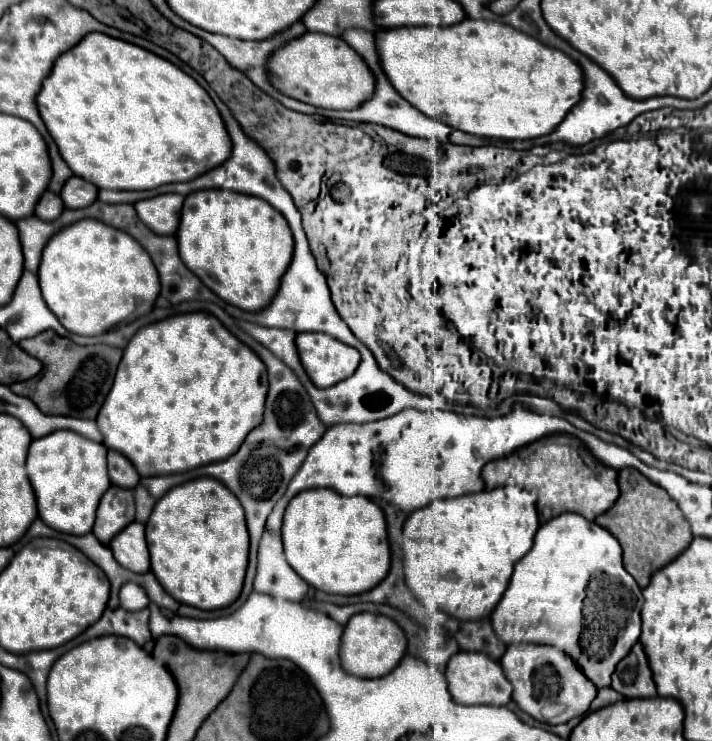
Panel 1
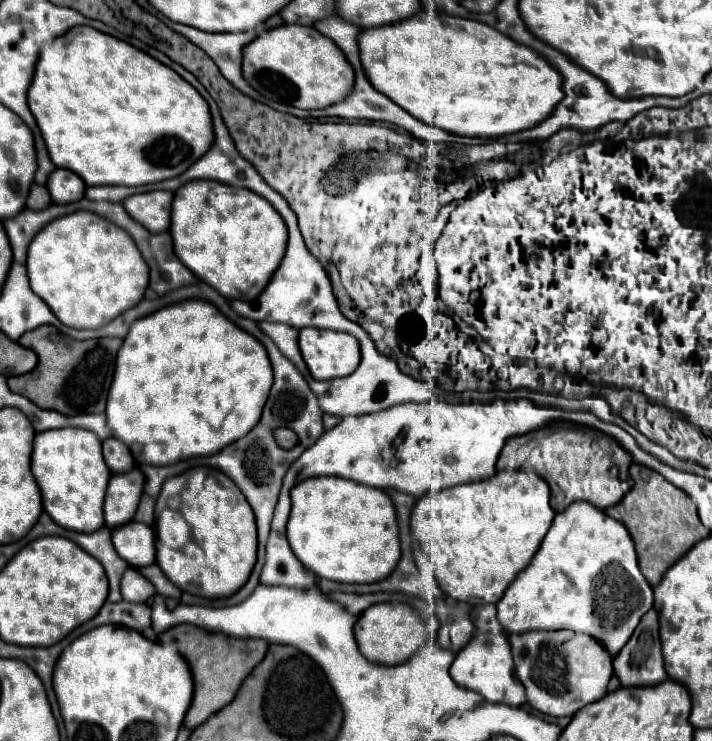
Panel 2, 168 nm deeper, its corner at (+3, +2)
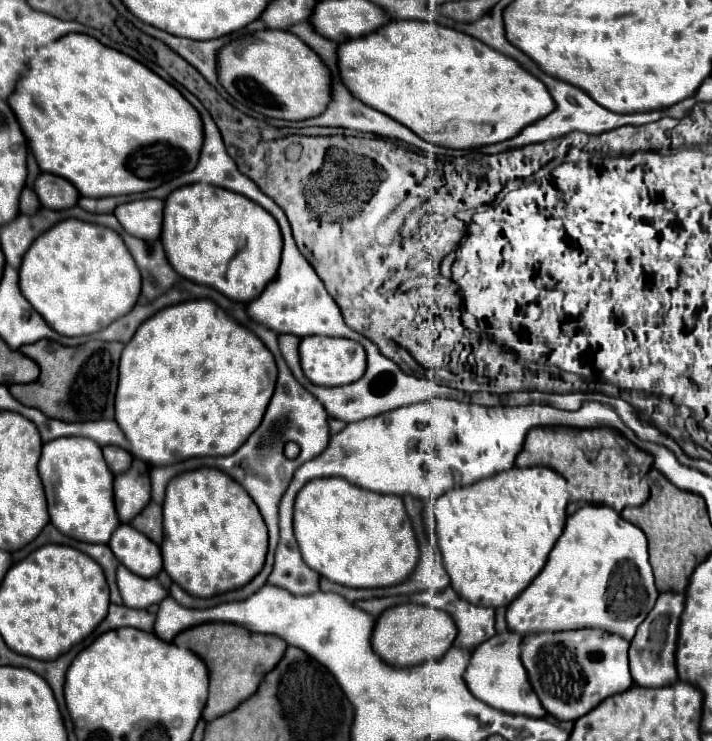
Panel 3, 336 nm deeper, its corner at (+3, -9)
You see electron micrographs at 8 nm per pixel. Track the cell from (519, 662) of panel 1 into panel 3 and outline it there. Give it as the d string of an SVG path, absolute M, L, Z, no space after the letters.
M605 631L541 633L523 639L521 661L545 711L559 721L575 721L593 711L603 699L633 685L633 679L629 679L627 649L629 643L625 639L617 639L617 635Z

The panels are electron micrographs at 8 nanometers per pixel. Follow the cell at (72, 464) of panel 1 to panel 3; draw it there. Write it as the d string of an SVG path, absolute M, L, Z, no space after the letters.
M85 437L53 439L43 445L39 475L45 487L51 523L67 537L85 543L107 543L119 527L113 507L113 473L103 461L101 447Z

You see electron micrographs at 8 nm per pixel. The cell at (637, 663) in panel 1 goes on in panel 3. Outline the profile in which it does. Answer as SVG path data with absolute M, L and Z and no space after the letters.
M661 593L655 607L649 611L647 619L637 629L637 635L629 647L629 671L637 687L667 687L677 681L675 671L675 645L677 645L677 627L683 611L681 593Z

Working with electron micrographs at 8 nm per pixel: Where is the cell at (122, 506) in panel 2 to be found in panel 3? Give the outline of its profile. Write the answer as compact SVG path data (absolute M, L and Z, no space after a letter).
M135 459L127 473L115 477L115 509L121 523L131 523L131 519L149 503L149 469L147 463Z

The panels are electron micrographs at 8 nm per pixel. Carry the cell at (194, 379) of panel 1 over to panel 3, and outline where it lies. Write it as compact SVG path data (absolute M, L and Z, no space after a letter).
M209 299L177 303L143 321L125 345L119 363L115 421L131 445L131 455L151 467L173 465L189 457L229 455L259 427L275 391L275 379L277 367L271 351L219 305Z

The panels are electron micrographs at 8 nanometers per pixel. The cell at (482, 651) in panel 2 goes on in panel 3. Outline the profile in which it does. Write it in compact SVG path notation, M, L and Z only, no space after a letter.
M509 631L501 635L493 635L491 639L483 641L479 647L473 649L469 667L463 675L469 691L487 703L493 709L511 713L511 715L527 715L527 717L545 717L545 709L541 707L537 695L533 695L533 689L529 687L527 671L521 663L521 637L511 635Z

